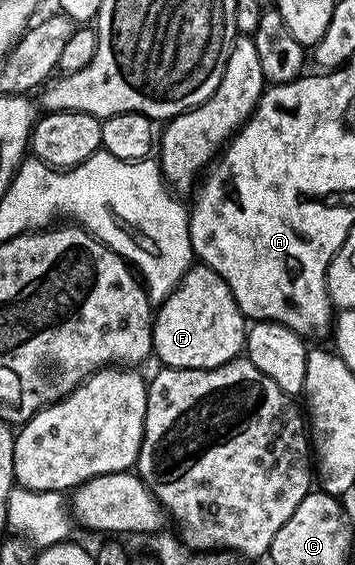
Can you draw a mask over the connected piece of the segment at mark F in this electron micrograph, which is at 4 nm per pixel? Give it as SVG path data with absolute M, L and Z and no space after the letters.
M193 264L182 280L170 292L166 301L159 303L152 323L152 348L165 367L174 370L209 370L227 362L237 361L246 346L246 319L238 308L226 280L209 266Z

